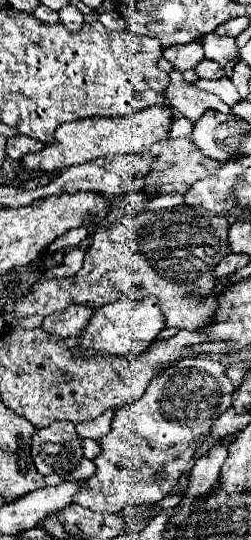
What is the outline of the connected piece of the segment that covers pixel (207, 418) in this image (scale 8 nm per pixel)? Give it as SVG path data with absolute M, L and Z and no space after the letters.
M182 359L166 369L138 403L124 405L114 413L110 433L96 439L100 445L100 453L94 457L96 473L72 501L92 511L118 513L124 505L148 505L170 495L196 449L210 437L214 419L232 407L234 391L226 367L212 359Z

